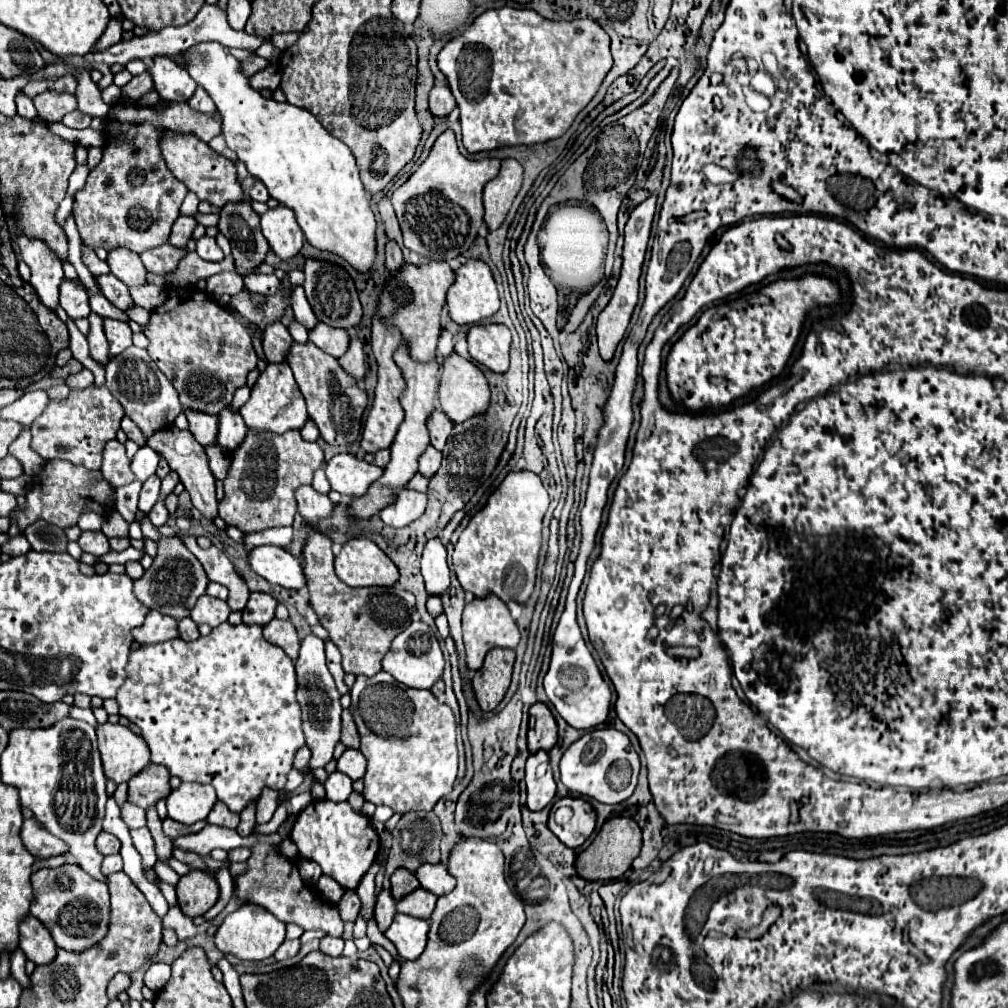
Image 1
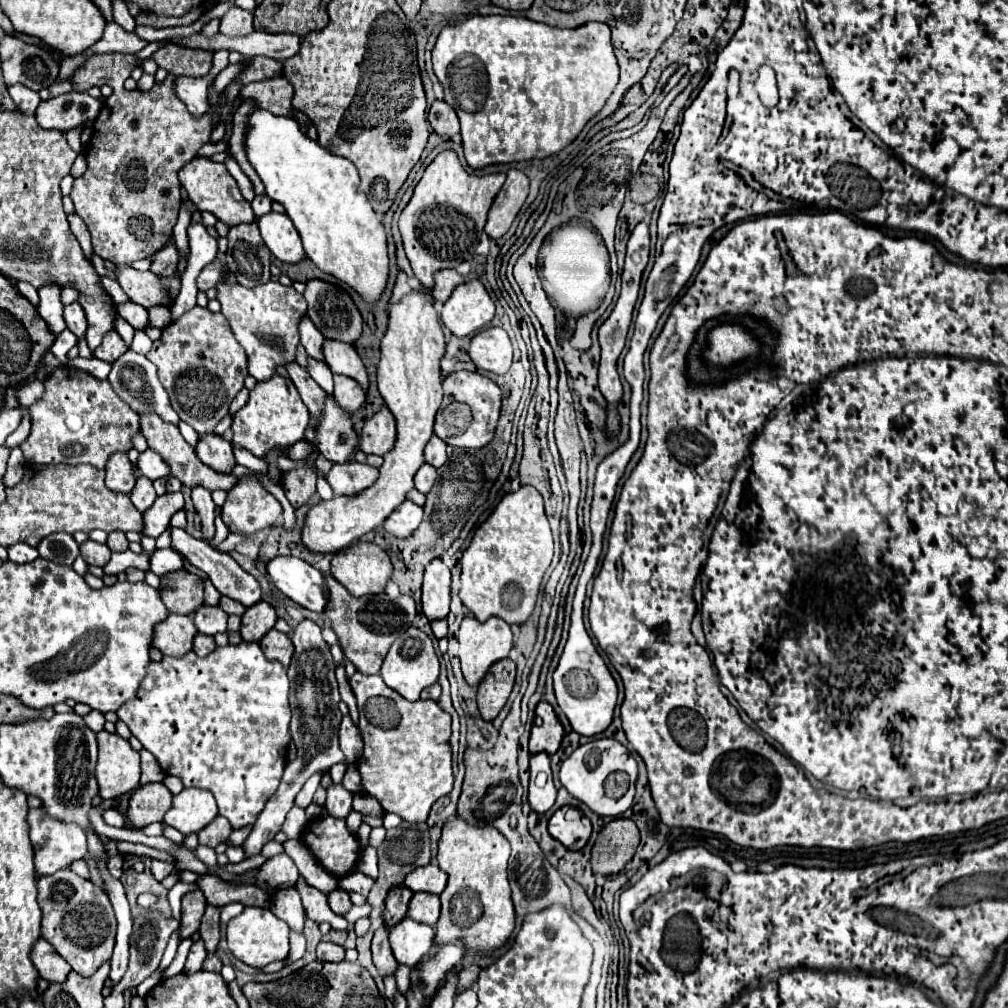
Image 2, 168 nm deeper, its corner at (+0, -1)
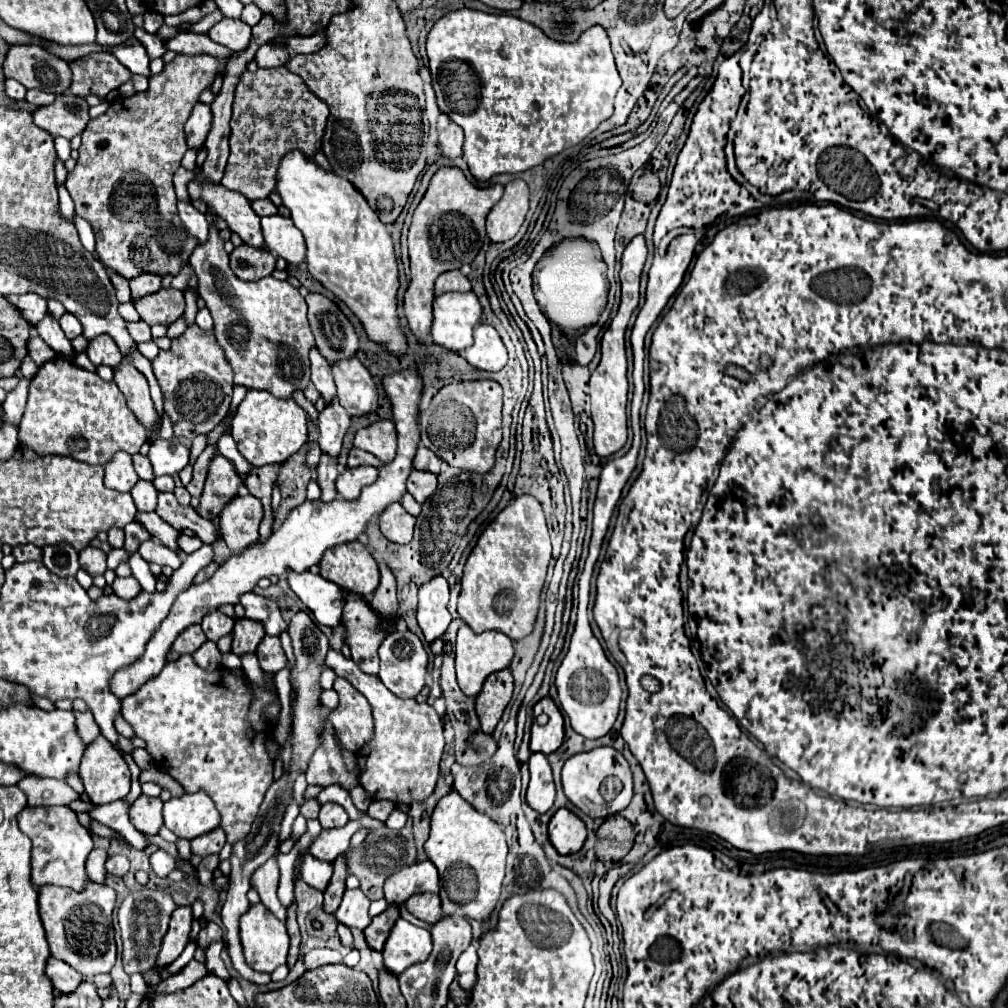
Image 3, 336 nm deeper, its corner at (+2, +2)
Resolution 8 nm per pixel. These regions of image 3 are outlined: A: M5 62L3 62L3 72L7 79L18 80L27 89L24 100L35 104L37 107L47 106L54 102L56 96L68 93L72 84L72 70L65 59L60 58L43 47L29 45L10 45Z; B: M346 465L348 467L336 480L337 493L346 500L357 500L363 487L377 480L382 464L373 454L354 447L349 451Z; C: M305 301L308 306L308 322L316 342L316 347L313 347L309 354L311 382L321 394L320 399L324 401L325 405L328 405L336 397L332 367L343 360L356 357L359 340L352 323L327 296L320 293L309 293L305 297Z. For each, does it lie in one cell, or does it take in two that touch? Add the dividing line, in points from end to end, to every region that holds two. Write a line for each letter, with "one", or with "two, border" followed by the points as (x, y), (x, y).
A: two, border (27, 89), (40, 89), (56, 95)
B: two, border (347, 467), (364, 464), (379, 467)
C: two, border (316, 347), (316, 350), (331, 367)

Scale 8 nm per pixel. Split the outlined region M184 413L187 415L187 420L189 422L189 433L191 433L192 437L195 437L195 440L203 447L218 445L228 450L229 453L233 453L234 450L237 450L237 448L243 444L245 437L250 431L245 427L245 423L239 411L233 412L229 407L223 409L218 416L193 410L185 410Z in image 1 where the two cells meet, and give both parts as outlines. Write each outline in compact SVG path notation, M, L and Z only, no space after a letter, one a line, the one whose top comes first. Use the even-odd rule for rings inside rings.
M226 407L219 413L218 417L218 446L233 453L243 444L250 430L245 427L239 411L233 412L229 407Z
M185 410L189 433L203 447L218 445L219 417L204 412Z

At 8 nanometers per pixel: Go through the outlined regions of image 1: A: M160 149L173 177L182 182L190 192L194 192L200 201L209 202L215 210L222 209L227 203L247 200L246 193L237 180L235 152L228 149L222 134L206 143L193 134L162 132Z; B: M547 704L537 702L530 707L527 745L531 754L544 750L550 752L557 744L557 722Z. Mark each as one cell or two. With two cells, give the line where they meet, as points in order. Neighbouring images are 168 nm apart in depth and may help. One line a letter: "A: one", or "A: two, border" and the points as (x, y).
A: two, border (208, 143), (211, 148), (227, 157), (233, 163)
B: one

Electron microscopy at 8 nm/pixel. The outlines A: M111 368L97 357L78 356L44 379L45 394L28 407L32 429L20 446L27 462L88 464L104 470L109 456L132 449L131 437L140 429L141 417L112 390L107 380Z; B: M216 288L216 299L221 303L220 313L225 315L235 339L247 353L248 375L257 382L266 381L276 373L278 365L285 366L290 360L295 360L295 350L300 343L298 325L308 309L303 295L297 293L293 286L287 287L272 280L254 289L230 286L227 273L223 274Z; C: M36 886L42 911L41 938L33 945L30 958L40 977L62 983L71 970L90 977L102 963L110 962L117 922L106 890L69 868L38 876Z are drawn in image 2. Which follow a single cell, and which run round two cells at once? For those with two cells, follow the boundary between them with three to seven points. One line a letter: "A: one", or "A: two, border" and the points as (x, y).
A: two, border (65, 365), (86, 372), (106, 379)
B: one
C: two, border (41, 938), (44, 938), (72, 969)

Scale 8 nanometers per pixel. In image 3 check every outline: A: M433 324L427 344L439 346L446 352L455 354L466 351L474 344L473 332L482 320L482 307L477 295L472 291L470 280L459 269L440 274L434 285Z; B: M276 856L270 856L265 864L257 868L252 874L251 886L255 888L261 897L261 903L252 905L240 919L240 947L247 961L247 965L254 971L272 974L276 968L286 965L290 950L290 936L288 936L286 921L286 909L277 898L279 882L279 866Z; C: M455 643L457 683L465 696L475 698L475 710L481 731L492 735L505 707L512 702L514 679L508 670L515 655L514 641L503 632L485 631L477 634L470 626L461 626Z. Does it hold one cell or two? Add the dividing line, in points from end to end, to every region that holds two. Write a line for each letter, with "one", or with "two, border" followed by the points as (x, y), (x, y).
A: two, border (471, 291), (446, 291), (434, 297)
B: two, border (261, 903), (272, 913), (283, 921)
C: two, border (507, 669), (501, 669), (490, 674), (476, 697)

